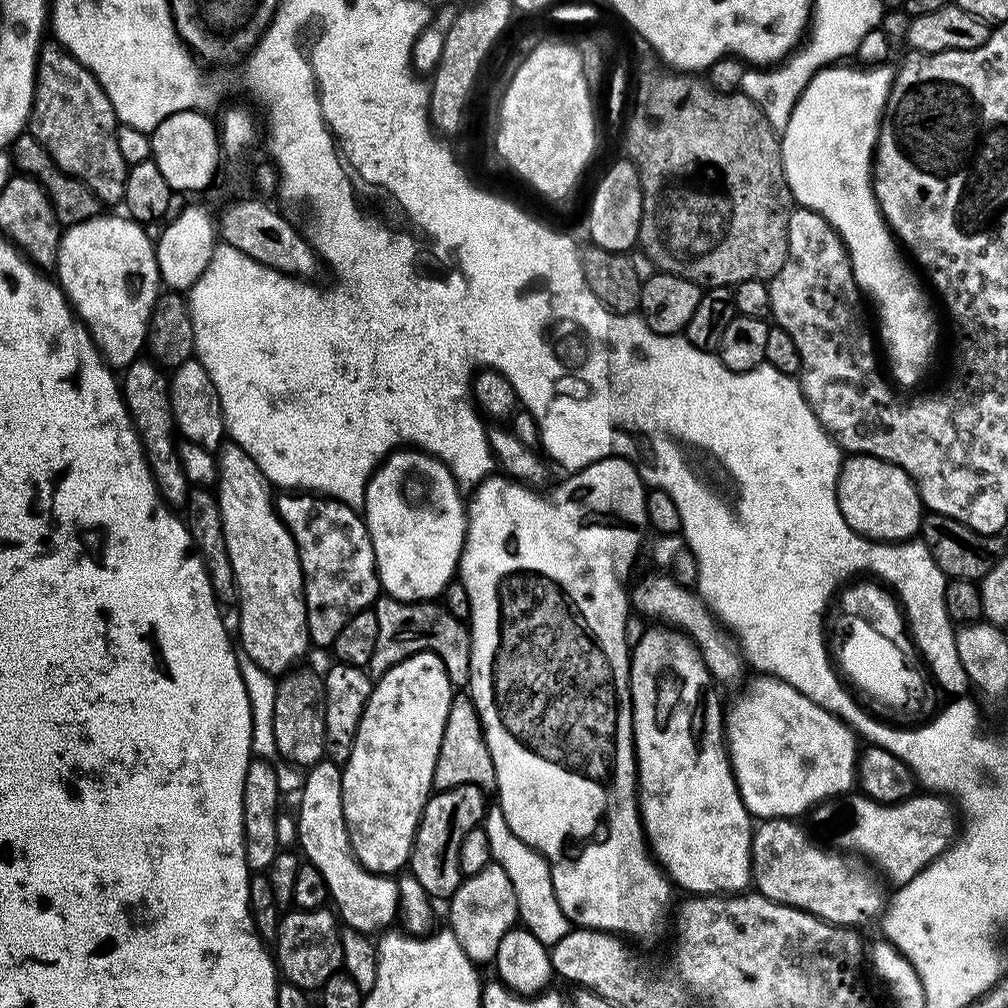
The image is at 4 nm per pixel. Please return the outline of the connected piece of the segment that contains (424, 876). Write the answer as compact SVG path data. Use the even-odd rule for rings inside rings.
M463 784L457 788L445 788L429 796L420 815L420 825L412 842L412 853L408 856L410 874L426 890L429 898L447 901L455 894L462 879L458 856L462 838L474 826L472 812L483 813L486 808L485 793L478 786Z

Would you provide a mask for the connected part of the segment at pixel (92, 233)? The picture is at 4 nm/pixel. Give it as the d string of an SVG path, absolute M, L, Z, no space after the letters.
M101 214L92 220L63 229L60 249L54 269L60 289L68 297L75 315L84 321L100 355L113 369L123 370L141 355L149 336L152 308L162 292L160 272L156 269L156 250L153 237L148 237L145 225L136 223L127 215Z

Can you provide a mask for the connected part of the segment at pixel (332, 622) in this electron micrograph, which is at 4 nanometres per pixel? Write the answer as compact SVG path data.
M307 490L285 491L275 497L274 503L298 550L304 575L308 639L315 647L317 644L331 649L342 626L354 614L371 609L382 592L368 526L363 515L349 504Z

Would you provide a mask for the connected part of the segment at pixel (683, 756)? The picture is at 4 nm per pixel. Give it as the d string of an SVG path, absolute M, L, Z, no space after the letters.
M652 626L652 629L641 638L640 641L635 641L634 647L630 652L630 663L628 666L628 689L632 695L632 742L636 745L636 779L638 781L638 803L640 805L640 819L644 826L644 834L646 837L646 843L655 859L658 861L661 868L670 877L673 885L682 887L688 891L688 894L740 894L745 891L744 887L749 887L752 884L752 834L754 831L754 820L750 815L748 807L742 802L740 797L740 791L736 785L736 777L732 774L732 762L728 758L728 750L726 747L726 737L724 734L724 725L726 723L725 717L722 715L722 704L716 701L716 692L714 689L714 681L712 679L712 673L708 671L708 668L704 664L703 658L700 656L700 650L697 648L689 636L684 635L683 631L677 630L671 626Z

